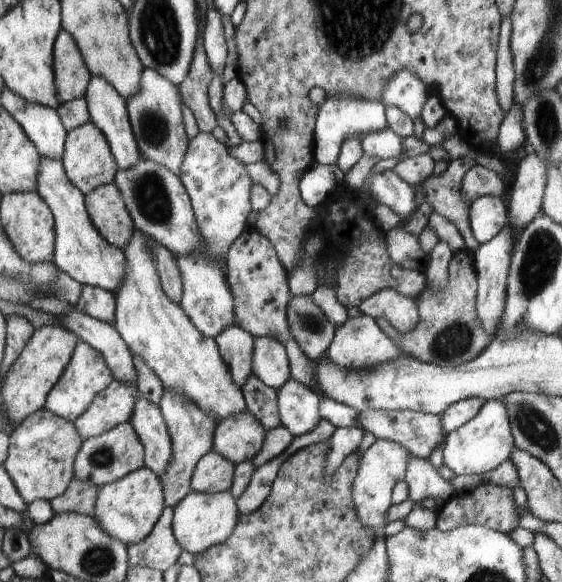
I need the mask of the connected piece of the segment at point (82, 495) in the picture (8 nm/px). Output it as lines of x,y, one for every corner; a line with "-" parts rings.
74,477
65,493
50,504
55,515
73,512
93,517
99,492
99,487

